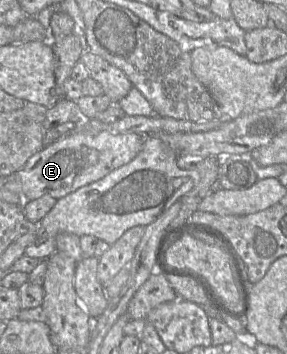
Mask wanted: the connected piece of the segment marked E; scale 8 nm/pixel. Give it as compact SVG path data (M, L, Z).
M102 131L92 135L71 132L53 143L43 146L16 172L23 199L30 201L49 195L58 200L129 163L140 153L143 144L144 136L137 133L112 134Z

